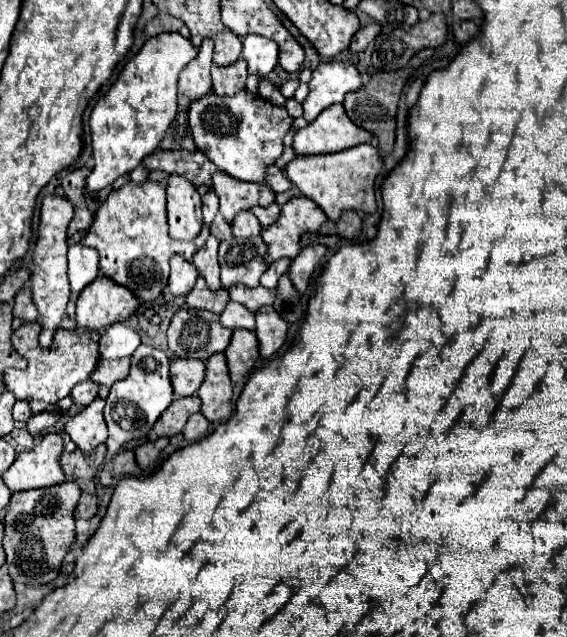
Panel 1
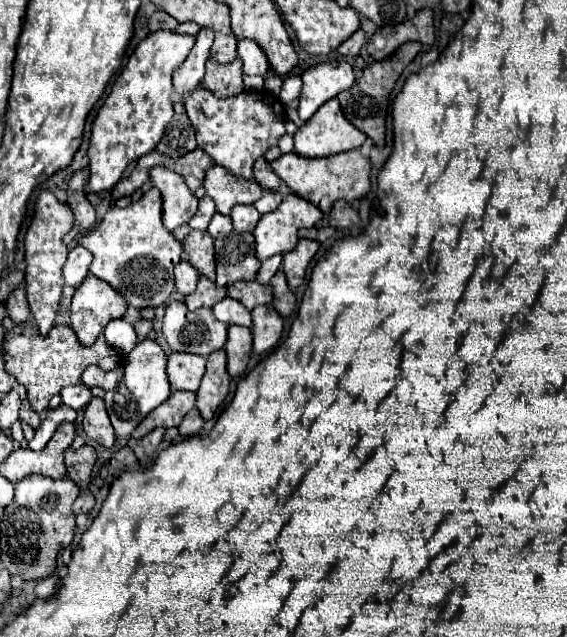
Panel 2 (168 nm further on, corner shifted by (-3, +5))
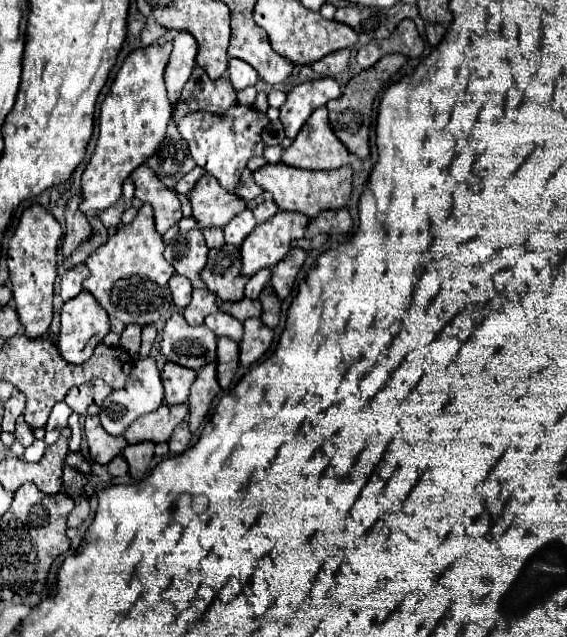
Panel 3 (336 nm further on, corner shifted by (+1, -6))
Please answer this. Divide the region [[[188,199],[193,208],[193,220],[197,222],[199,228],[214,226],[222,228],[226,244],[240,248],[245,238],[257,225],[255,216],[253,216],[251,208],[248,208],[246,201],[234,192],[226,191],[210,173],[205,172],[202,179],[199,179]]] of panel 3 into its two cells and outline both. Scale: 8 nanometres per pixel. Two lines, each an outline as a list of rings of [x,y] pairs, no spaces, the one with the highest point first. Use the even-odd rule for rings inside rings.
[[[207,172],[195,184],[188,199],[193,208],[193,220],[199,228],[223,228],[231,219],[243,213],[244,209],[248,209],[243,198],[226,191],[215,176]]]
[[[251,208],[244,209],[243,213],[231,219],[225,227],[224,240],[226,244],[240,248],[245,238],[251,234],[257,225],[255,216],[253,216]]]

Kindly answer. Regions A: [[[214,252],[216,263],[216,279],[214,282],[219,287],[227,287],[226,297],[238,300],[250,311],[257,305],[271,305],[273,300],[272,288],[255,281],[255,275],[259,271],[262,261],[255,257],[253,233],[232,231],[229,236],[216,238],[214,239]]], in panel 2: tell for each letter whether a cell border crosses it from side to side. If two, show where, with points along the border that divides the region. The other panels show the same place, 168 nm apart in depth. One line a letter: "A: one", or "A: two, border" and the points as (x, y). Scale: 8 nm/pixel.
A: two, border (254, 281), (240, 280), (225, 286)

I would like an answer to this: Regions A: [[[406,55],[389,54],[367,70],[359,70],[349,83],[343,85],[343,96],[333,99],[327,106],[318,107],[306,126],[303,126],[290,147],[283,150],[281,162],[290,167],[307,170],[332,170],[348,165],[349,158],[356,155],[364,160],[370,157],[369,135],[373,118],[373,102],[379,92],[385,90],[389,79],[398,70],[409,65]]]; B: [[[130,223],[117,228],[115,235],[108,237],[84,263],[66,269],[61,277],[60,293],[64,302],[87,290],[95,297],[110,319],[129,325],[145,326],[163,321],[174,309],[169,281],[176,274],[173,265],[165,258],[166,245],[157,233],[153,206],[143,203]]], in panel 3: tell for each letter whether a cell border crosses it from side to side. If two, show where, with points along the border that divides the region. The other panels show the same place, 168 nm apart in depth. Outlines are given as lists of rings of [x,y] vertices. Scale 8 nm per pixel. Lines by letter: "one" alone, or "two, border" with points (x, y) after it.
A: two, border (326, 106), (332, 131), (352, 153)
B: two, border (84, 263), (89, 272), (81, 283), (84, 289)

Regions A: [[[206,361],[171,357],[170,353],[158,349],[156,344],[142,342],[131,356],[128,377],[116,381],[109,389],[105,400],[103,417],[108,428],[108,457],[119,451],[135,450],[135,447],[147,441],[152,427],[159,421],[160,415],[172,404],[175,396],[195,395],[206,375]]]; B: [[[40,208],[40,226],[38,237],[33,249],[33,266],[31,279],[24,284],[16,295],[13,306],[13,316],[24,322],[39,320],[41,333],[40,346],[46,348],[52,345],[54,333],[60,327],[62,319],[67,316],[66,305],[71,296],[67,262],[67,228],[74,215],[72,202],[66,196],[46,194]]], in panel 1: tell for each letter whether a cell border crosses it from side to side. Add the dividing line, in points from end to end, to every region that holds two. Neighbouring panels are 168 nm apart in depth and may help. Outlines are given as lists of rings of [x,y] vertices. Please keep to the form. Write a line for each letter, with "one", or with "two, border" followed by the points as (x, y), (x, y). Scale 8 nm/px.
A: two, border (172, 357), (169, 363), (169, 373), (171, 387), (175, 395)
B: two, border (30, 281), (32, 299), (39, 319)

